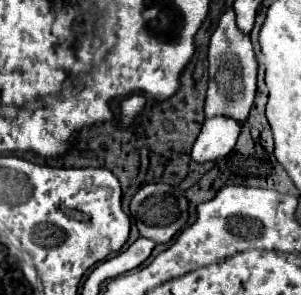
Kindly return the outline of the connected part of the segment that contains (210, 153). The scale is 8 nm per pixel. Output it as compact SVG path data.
M228 116L206 118L200 136L192 148L192 160L208 162L226 156L234 148L240 128L242 124Z

